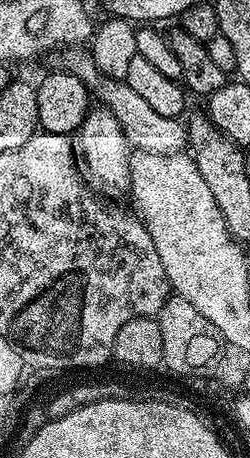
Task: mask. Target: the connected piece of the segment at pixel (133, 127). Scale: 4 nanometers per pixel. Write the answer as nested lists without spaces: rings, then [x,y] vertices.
[[[77,50],[67,64],[68,71],[78,76],[88,88],[95,90],[95,94],[101,98],[100,103],[108,108],[109,112],[115,114],[119,126],[124,130],[125,136],[129,139],[130,145],[134,149],[146,152],[161,152],[162,150],[181,150],[187,144],[187,128],[178,117],[163,118],[149,105],[146,100],[139,98],[135,90],[125,83],[103,78],[101,71],[97,68],[97,63],[93,61],[92,55],[85,50]]]

